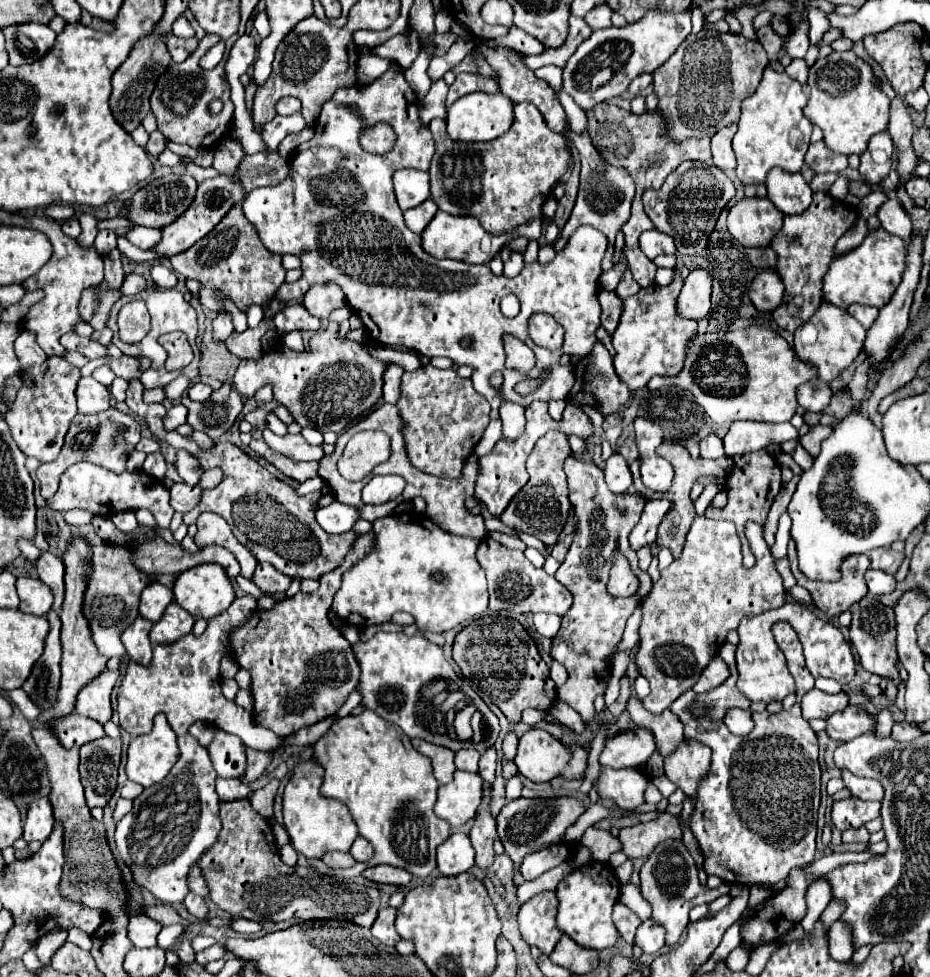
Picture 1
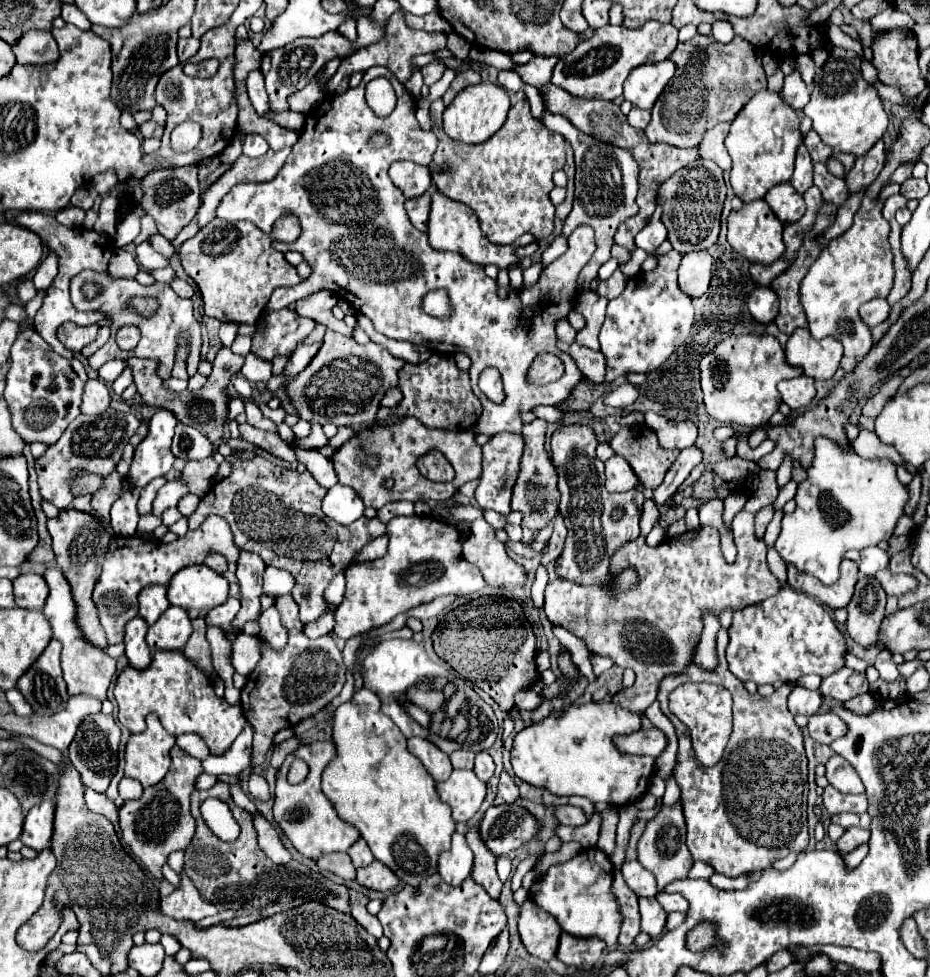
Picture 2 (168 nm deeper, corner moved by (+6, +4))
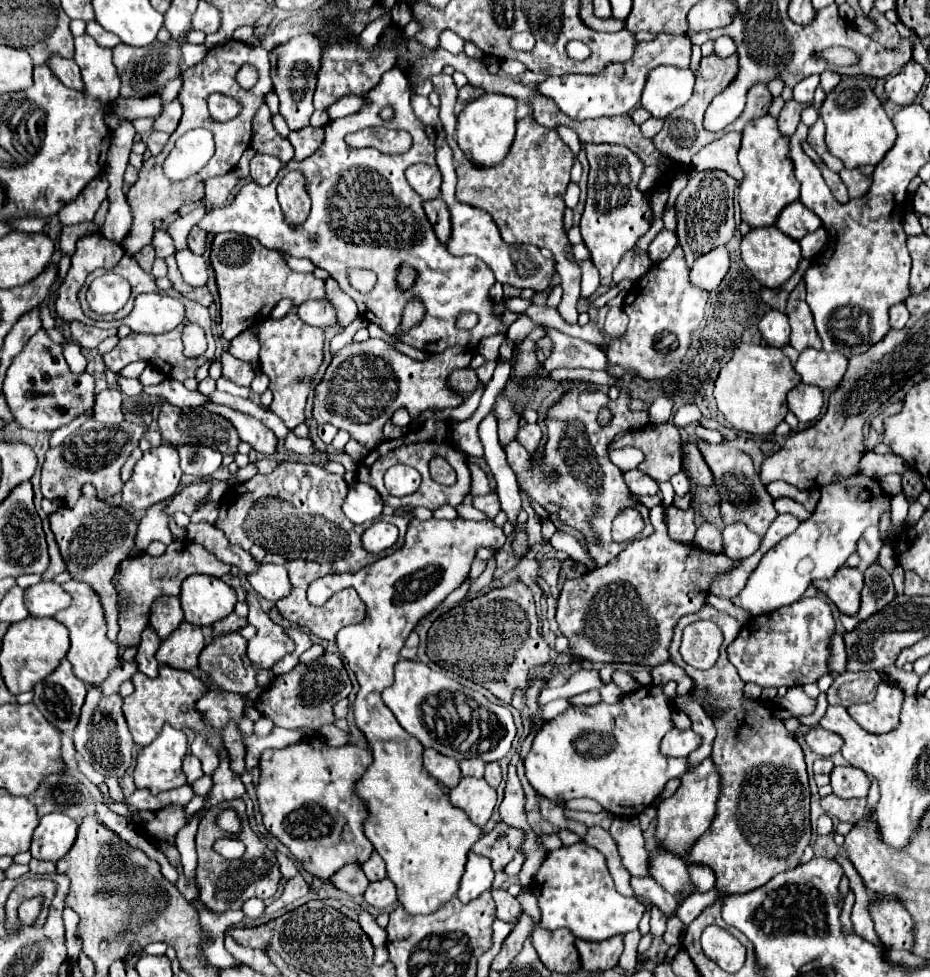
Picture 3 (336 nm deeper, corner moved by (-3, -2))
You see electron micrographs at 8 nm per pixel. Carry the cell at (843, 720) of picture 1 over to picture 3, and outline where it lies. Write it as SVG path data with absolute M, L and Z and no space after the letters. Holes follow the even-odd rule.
M820 725L814 727L810 733L806 733L806 743L814 753L818 753L822 757L830 757L830 755L838 753L840 747L842 747L840 735L832 733L832 731L826 731Z

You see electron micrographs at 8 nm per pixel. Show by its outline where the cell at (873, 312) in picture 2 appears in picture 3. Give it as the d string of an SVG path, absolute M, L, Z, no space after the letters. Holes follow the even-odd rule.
M904 303L890 307L890 327L892 329L902 329L906 325L908 317L910 317L910 313L908 313L908 309L906 309Z

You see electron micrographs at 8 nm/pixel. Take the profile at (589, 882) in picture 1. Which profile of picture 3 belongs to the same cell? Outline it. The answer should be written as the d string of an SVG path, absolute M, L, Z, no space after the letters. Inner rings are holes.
M586 843L550 851L540 871L534 875L532 893L536 895L542 911L542 927L566 927L578 939L586 941L603 941L626 931L634 931L644 915L644 907L636 899L620 897L608 873L606 857Z

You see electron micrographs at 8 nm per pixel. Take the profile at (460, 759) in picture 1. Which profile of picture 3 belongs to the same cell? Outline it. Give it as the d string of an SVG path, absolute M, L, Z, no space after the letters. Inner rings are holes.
M464 759L464 761L460 761L460 771L462 771L462 775L466 777L476 777L476 779L480 779L482 775L484 775L484 761L482 759Z

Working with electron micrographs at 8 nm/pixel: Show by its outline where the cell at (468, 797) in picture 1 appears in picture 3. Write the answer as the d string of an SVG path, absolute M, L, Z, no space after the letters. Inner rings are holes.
M462 777L460 783L450 789L450 801L466 811L474 825L484 827L496 805L496 789L492 789L484 779Z

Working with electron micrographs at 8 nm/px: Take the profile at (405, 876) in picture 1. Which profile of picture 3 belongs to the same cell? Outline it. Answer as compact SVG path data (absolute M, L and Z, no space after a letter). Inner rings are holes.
M386 877L382 881L374 881L368 885L366 893L364 893L366 903L380 907L380 909L388 909L392 907L398 899L396 899L396 885Z

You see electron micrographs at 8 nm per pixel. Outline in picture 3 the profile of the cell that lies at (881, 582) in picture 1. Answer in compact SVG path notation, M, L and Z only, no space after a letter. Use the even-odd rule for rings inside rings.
M868 527L868 531L862 535L858 543L858 555L866 565L872 565L878 563L880 549L882 549L882 541L878 537L878 527Z

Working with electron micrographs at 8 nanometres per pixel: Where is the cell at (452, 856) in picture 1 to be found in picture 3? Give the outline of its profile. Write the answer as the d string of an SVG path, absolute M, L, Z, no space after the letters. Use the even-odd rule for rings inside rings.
M470 851L468 861L466 861L466 873L462 875L460 889L458 889L458 899L462 903L476 899L476 895L492 887L492 881L494 881L494 871L490 867L490 861Z

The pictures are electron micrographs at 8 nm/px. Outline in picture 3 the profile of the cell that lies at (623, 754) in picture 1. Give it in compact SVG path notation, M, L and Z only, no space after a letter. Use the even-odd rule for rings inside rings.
M672 729L668 731L668 735L664 735L662 743L660 743L660 753L668 755L668 757L686 757L690 751L698 749L702 743L702 739L692 731L678 731Z

